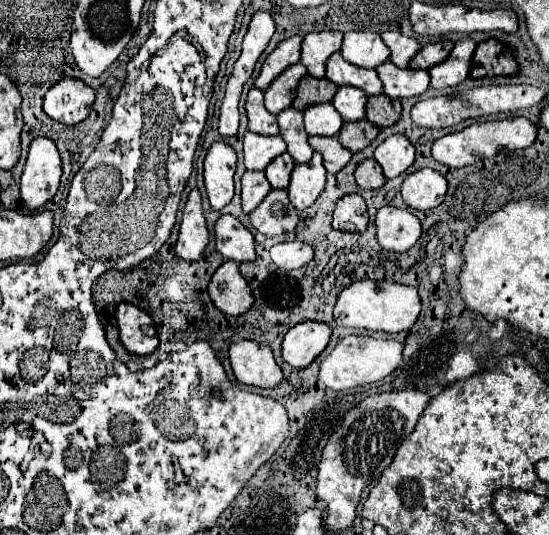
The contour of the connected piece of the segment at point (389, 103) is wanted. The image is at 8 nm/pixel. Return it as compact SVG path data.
M384 93L368 97L366 117L368 117L374 125L378 125L380 129L394 125L394 123L400 119L400 113L402 113L402 107L400 107L400 101L398 101L398 99L390 99L390 97L384 95Z

